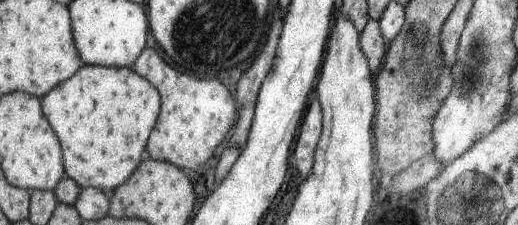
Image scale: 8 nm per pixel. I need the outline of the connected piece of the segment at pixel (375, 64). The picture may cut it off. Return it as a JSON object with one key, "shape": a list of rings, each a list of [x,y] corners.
{"shape":[[[370,18],[359,33],[359,44],[373,73],[379,71],[385,60],[388,40],[382,35],[379,21]]]}

